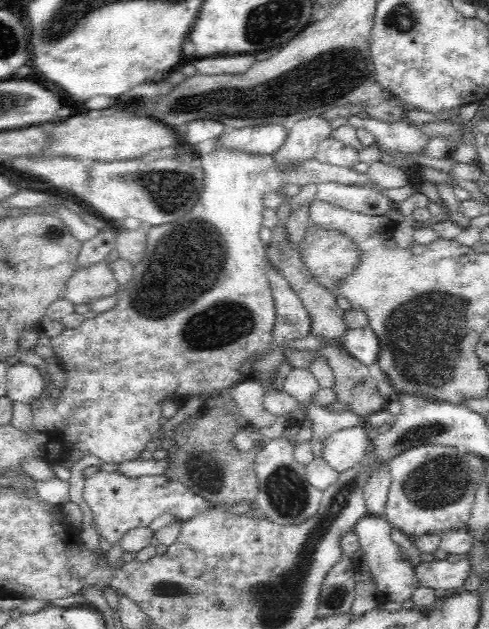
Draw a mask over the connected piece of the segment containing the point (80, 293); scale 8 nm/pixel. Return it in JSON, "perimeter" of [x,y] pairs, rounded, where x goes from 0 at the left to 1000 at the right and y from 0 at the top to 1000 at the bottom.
{"perimeter":[[[223,418],[200,420],[153,429],[137,445],[129,471],[149,485],[184,483],[190,477],[237,469],[245,455]]]}

